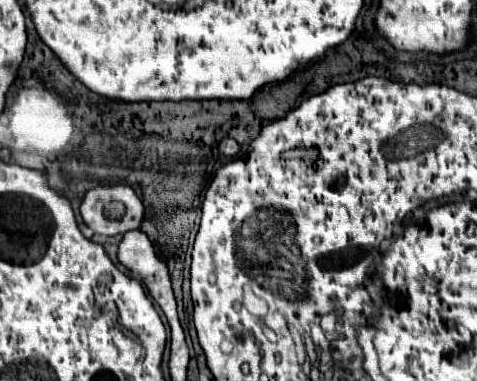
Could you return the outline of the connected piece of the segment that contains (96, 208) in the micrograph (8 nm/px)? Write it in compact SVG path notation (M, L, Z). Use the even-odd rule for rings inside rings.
M117 184L91 188L79 206L79 214L95 234L117 236L139 228L145 208L133 188Z

